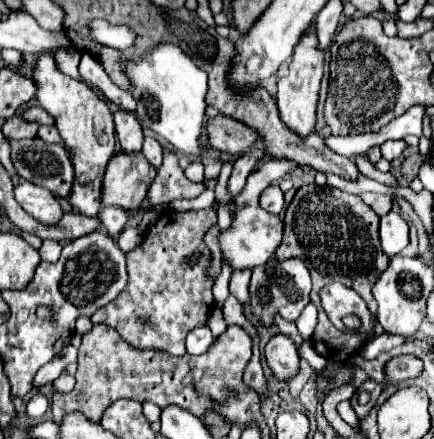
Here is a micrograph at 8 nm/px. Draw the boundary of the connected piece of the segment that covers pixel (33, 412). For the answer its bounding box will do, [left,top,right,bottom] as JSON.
[26,393,49,420]

